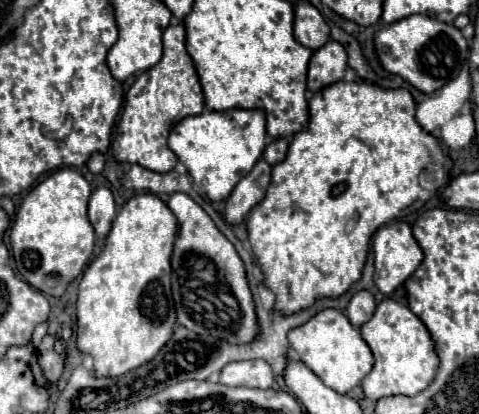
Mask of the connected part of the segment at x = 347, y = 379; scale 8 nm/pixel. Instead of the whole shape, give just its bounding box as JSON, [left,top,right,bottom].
[288,308,374,394]

